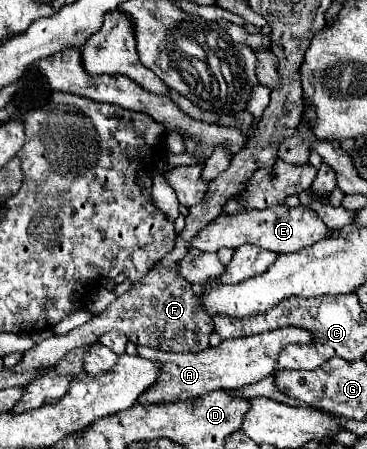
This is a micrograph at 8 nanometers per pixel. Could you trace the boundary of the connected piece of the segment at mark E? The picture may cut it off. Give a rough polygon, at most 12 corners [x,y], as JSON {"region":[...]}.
{"region":[[307,206],[219,214],[189,248],[297,252],[329,234]]}

